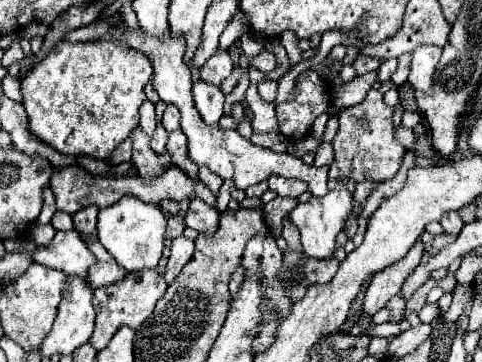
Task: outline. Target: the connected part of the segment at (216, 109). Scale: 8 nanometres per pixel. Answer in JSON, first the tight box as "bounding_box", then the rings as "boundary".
{"bounding_box":[193,80,225,126],"boundary":[[[199,80],[193,84],[193,98],[203,122],[209,126],[217,124],[219,118],[223,116],[223,102],[225,102],[225,96],[219,90],[219,86]]]}

